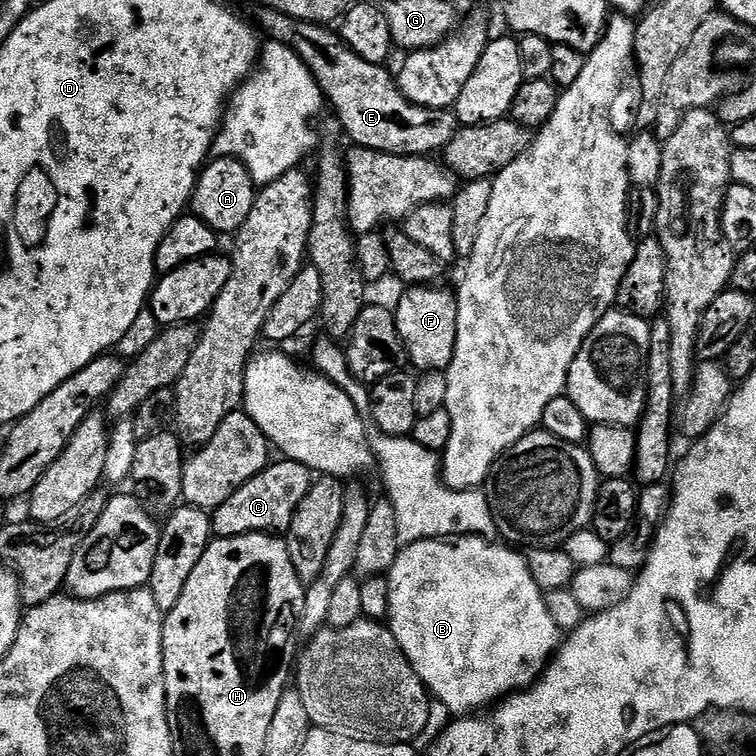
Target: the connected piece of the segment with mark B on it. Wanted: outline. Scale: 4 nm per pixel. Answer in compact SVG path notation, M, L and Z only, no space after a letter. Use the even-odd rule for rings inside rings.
M458 536L447 540L419 540L417 544L401 547L392 564L392 569L386 573L389 584L389 608L386 624L392 629L394 638L398 640L398 645L405 652L414 674L418 674L418 678L428 689L429 697L435 703L437 700L446 711L453 712L451 715L456 718L479 713L511 693L531 688L540 679L544 669L548 667L548 661L552 659L556 649L562 643L560 627L554 622L554 618L550 618L545 593L541 592L540 587L534 582L528 569L527 559L515 547L505 546L503 543L500 543L501 545L492 543L496 542L483 536ZM452 671L460 672L457 674L456 680L436 680L436 676L442 675L443 672Z

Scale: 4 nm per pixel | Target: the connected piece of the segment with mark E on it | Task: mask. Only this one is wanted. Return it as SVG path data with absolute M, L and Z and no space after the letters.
M257 8L255 23L259 31L268 40L277 40L290 46L290 50L302 58L355 147L395 156L428 156L439 153L456 133L458 121L455 111L423 108L407 100L400 93L397 77L384 64L358 58L358 54L346 46L339 31L323 24L295 20L273 8Z

